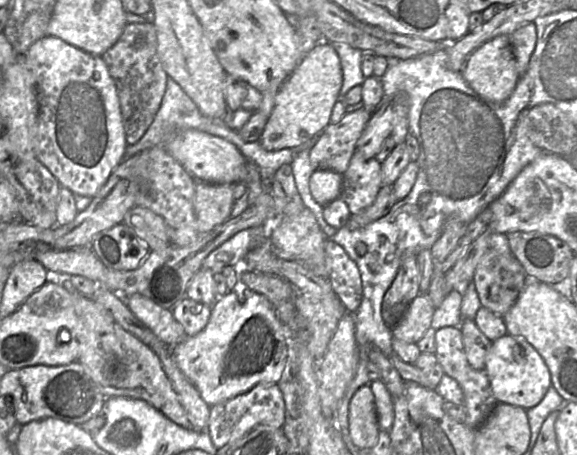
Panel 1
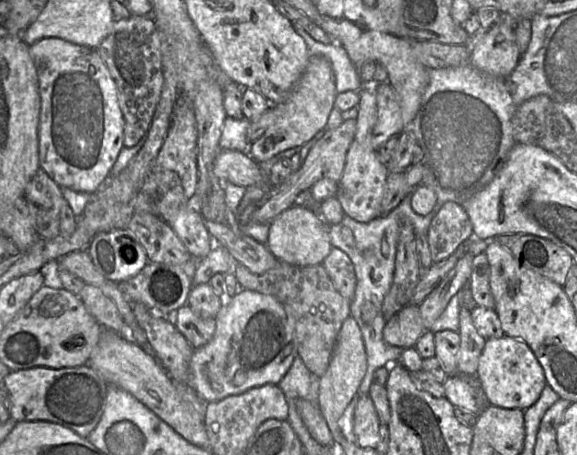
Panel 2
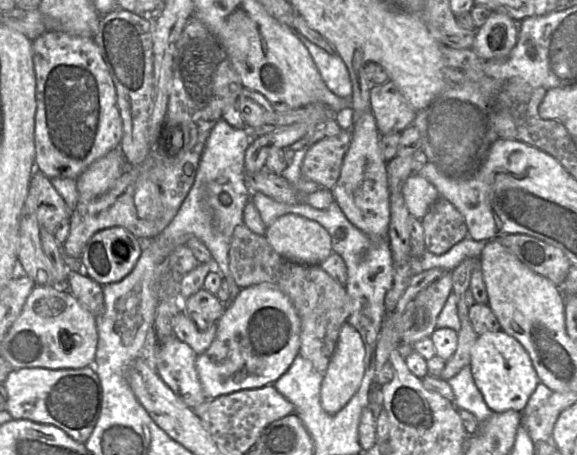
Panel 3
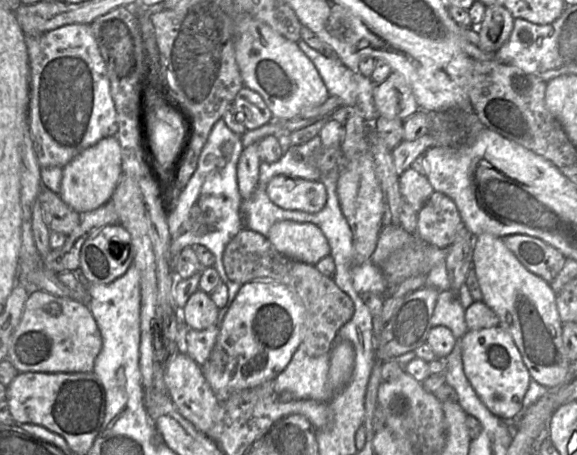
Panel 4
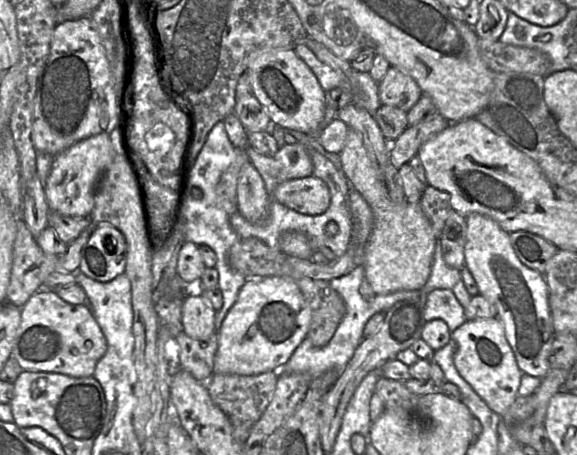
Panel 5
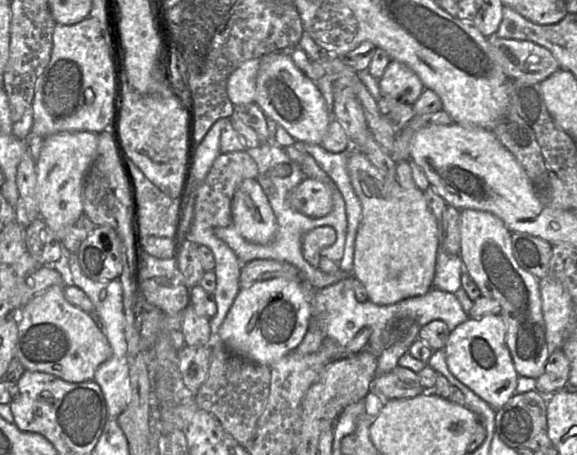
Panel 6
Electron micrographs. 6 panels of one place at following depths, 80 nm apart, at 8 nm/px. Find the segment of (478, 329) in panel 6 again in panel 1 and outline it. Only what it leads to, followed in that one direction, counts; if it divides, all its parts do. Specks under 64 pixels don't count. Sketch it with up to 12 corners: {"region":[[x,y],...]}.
{"region":[[522,336],[492,342],[483,370],[498,403],[529,409],[552,386]]}

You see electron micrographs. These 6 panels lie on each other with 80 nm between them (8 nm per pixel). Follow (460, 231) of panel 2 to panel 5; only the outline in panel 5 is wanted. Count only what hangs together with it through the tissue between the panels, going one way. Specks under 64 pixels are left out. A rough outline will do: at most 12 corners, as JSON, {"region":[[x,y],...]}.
{"region":[[427,185],[420,206],[438,239],[454,211],[450,195]]}

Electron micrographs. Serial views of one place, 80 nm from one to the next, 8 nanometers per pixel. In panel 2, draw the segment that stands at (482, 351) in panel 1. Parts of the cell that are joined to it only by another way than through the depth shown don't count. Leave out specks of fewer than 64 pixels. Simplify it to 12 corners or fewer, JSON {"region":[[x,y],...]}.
{"region":[[462,304],[457,368],[474,376],[486,340]]}

